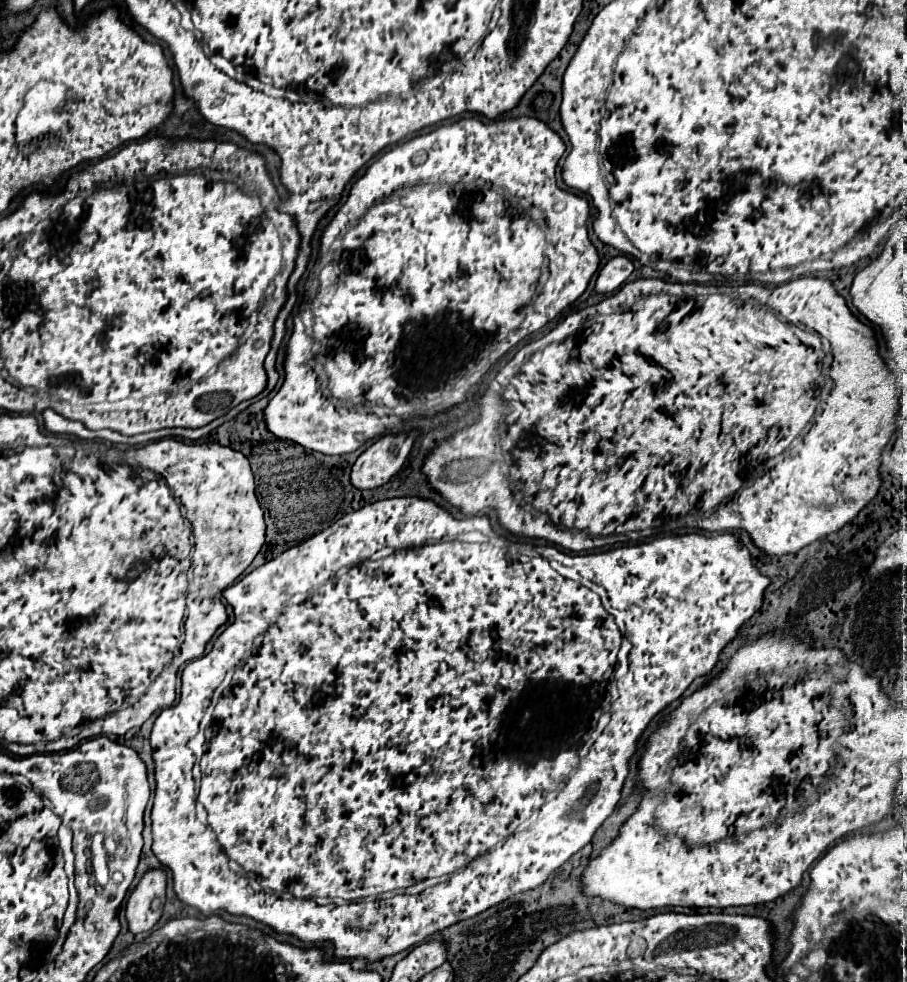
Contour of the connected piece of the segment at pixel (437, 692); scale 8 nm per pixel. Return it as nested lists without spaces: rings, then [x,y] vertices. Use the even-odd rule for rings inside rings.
[[[402,496],[402,498],[386,498],[386,500],[378,500],[378,502],[372,502],[372,504],[366,504],[366,506],[364,506],[364,508],[360,508],[360,510],[356,510],[356,512],[350,512],[350,514],[344,514],[344,516],[342,516],[342,518],[340,518],[340,520],[336,520],[336,522],[334,522],[334,524],[332,524],[332,526],[328,526],[328,528],[326,528],[326,530],[322,530],[322,532],[320,532],[320,534],[316,534],[316,536],[312,536],[312,538],[308,538],[308,540],[304,540],[304,542],[300,542],[300,544],[296,544],[296,546],[292,546],[292,548],[288,548],[288,550],[286,550],[286,552],[282,552],[282,554],[280,554],[280,556],[276,556],[276,558],[272,558],[272,560],[268,560],[268,562],[266,562],[266,564],[262,564],[262,566],[260,566],[260,568],[256,568],[256,570],[252,570],[252,572],[250,572],[250,574],[246,574],[246,576],[244,576],[244,578],[242,578],[242,580],[238,580],[238,582],[236,582],[236,584],[232,584],[232,586],[228,586],[228,588],[226,588],[226,590],[224,590],[224,598],[226,598],[226,602],[228,602],[228,604],[230,604],[230,606],[232,606],[232,608],[234,608],[234,622],[230,622],[230,624],[228,624],[228,626],[226,626],[226,628],[224,628],[224,632],[222,632],[222,634],[220,634],[220,636],[218,636],[218,638],[216,638],[216,640],[214,640],[214,646],[212,646],[212,650],[210,650],[210,652],[208,652],[208,654],[206,654],[206,656],[200,656],[200,658],[196,658],[196,660],[192,660],[192,661],[190,661],[190,664],[187,664],[187,665],[186,665],[186,666],[185,666],[185,668],[184,668],[184,670],[182,670],[182,694],[180,694],[180,702],[178,702],[178,704],[174,704],[174,706],[170,706],[170,708],[164,708],[164,710],[162,710],[162,712],[160,712],[160,714],[158,714],[158,718],[156,718],[156,722],[154,722],[154,728],[152,728],[152,734],[150,734],[150,746],[152,746],[152,758],[154,758],[154,778],[156,778],[156,789],[155,789],[155,794],[154,794],[154,806],[152,806],[152,838],[154,838],[154,844],[152,844],[152,852],[154,852],[154,856],[156,856],[156,858],[158,858],[158,860],[160,860],[160,864],[162,864],[162,866],[166,866],[166,868],[168,868],[168,870],[170,870],[170,872],[172,872],[172,882],[174,882],[174,892],[176,892],[176,896],[178,896],[178,898],[180,898],[180,900],[182,900],[182,902],[184,902],[184,904],[188,904],[188,906],[194,906],[194,908],[198,908],[198,910],[200,910],[200,912],[202,912],[202,914],[204,914],[204,916],[210,916],[210,914],[214,914],[214,912],[218,912],[218,910],[224,910],[224,912],[228,912],[228,914],[232,914],[232,916],[248,916],[248,918],[252,918],[252,920],[256,920],[256,922],[262,922],[262,924],[266,924],[266,926],[270,926],[270,928],[272,928],[272,930],[274,930],[274,932],[278,932],[278,934],[288,934],[288,936],[294,936],[294,938],[298,938],[298,940],[302,940],[302,942],[330,942],[330,944],[334,944],[334,956],[336,956],[336,958],[362,958],[362,960],[366,960],[366,962],[374,962],[374,960],[380,960],[380,958],[386,958],[386,956],[394,956],[394,954],[398,954],[398,952],[402,952],[402,950],[408,950],[408,948],[412,948],[412,946],[418,946],[418,944],[422,944],[422,942],[424,942],[424,940],[426,940],[426,938],[428,938],[428,936],[432,936],[432,934],[434,934],[434,932],[440,932],[440,930],[444,930],[444,928],[448,928],[448,926],[452,926],[452,924],[456,924],[456,922],[460,922],[460,920],[468,920],[468,918],[474,918],[474,916],[476,916],[476,914],[482,914],[482,912],[486,912],[486,910],[488,910],[488,908],[492,908],[492,906],[498,906],[498,904],[502,904],[502,902],[506,902],[506,900],[508,900],[508,898],[512,898],[512,896],[514,896],[514,894],[520,894],[520,892],[528,892],[528,890],[534,890],[534,888],[540,888],[540,886],[542,886],[542,884],[544,884],[544,882],[546,882],[546,878],[548,878],[548,876],[550,876],[550,874],[552,874],[552,872],[554,872],[554,870],[558,870],[558,868],[560,868],[560,866],[562,866],[562,864],[564,864],[564,862],[566,862],[566,860],[568,860],[568,858],[570,858],[570,856],[572,856],[572,854],[576,854],[576,852],[578,852],[578,850],[582,850],[582,848],[584,848],[584,846],[586,846],[586,844],[588,844],[588,842],[590,842],[590,840],[592,840],[592,836],[594,836],[594,832],[596,832],[596,830],[598,830],[598,828],[600,828],[600,826],[602,826],[602,822],[604,822],[604,820],[606,820],[606,818],[608,818],[608,816],[610,816],[610,814],[612,814],[612,812],[614,812],[614,808],[616,808],[616,804],[618,804],[618,802],[620,802],[620,796],[622,796],[622,786],[624,786],[624,780],[626,780],[626,776],[628,776],[628,770],[630,770],[630,766],[628,766],[628,764],[630,764],[630,758],[632,758],[632,756],[634,756],[634,754],[636,754],[636,748],[638,748],[638,740],[640,740],[640,736],[642,736],[642,732],[644,732],[644,730],[646,730],[646,726],[648,726],[648,724],[650,724],[650,722],[652,722],[652,718],[654,718],[654,716],[658,716],[658,714],[660,714],[660,712],[662,712],[662,710],[664,710],[664,708],[666,708],[666,706],[670,706],[670,704],[672,704],[672,702],[674,702],[674,700],[678,700],[678,698],[680,698],[680,696],[682,696],[682,694],[684,694],[684,692],[686,692],[686,688],[688,688],[688,686],[690,686],[690,684],[692,684],[692,682],[694,682],[694,680],[696,680],[696,678],[700,678],[700,676],[706,676],[706,674],[710,674],[710,672],[712,672],[712,668],[714,668],[714,666],[716,666],[716,662],[718,662],[718,658],[720,658],[720,652],[722,652],[722,650],[724,650],[724,646],[726,646],[726,644],[728,644],[728,642],[732,642],[732,640],[734,640],[734,638],[736,638],[736,634],[738,634],[738,630],[740,630],[740,628],[742,628],[742,624],[744,624],[744,622],[746,622],[746,620],[748,620],[748,618],[752,618],[752,614],[754,614],[754,612],[756,612],[756,610],[760,610],[760,606],[762,606],[762,600],[764,600],[764,590],[766,590],[766,586],[768,586],[768,584],[770,584],[770,578],[768,578],[768,576],[764,576],[764,574],[762,574],[762,572],[760,572],[760,570],[758,570],[758,568],[756,568],[756,566],[754,566],[754,562],[752,562],[752,554],[750,554],[750,550],[748,550],[748,548],[746,548],[746,546],[744,546],[744,544],[742,544],[742,542],[740,542],[740,540],[738,540],[738,536],[734,536],[734,534],[730,534],[730,532],[724,532],[724,534],[716,534],[716,536],[704,536],[704,534],[696,534],[696,532],[692,532],[692,534],[676,534],[676,536],[662,536],[662,538],[654,538],[654,540],[652,540],[652,542],[644,542],[644,544],[636,544],[636,546],[620,546],[620,548],[614,548],[614,550],[606,550],[606,552],[596,552],[596,554],[582,554],[582,556],[580,556],[580,554],[566,554],[566,552],[562,552],[562,550],[558,550],[558,548],[556,548],[556,546],[550,546],[550,544],[546,544],[546,546],[534,546],[534,545],[532,545],[532,544],[530,544],[530,543],[525,543],[525,544],[527,544],[527,545],[526,545],[526,546],[531,546],[531,547],[532,547],[532,546],[533,546],[533,547],[536,547],[536,551],[537,551],[537,552],[538,552],[538,555],[537,555],[537,556],[534,556],[534,557],[531,557],[531,556],[529,556],[529,555],[528,555],[528,550],[529,550],[529,548],[530,548],[530,547],[526,547],[526,546],[525,546],[525,548],[524,548],[524,547],[522,547],[522,546],[520,546],[520,544],[519,544],[519,543],[516,543],[516,554],[511,554],[511,553],[510,553],[510,552],[509,552],[509,551],[508,551],[508,545],[509,545],[509,543],[511,543],[511,542],[512,542],[512,541],[510,541],[510,540],[508,540],[508,539],[506,539],[506,538],[505,538],[505,537],[503,537],[503,536],[501,536],[501,535],[499,535],[499,534],[497,534],[497,535],[496,535],[496,542],[494,542],[494,541],[493,541],[493,542],[492,542],[492,543],[468,543],[468,542],[465,542],[465,541],[460,541],[460,540],[458,540],[458,539],[457,539],[457,540],[454,540],[454,539],[452,539],[452,538],[450,538],[450,537],[444,537],[444,536],[454,536],[454,534],[462,534],[462,532],[470,532],[470,530],[480,530],[480,532],[484,532],[484,534],[488,534],[488,536],[492,536],[492,530],[490,530],[490,518],[488,518],[488,516],[486,516],[486,514],[478,514],[478,516],[468,516],[468,518],[460,518],[460,520],[458,520],[458,518],[454,518],[454,516],[452,516],[452,514],[450,514],[450,512],[448,512],[448,510],[446,510],[446,508],[442,508],[442,506],[438,506],[438,504],[434,504],[434,502],[432,502],[432,500],[428,500],[428,498],[416,498],[416,496]],[[384,546],[398,546],[398,550],[396,550],[396,552],[394,552],[394,554],[390,554],[390,556],[386,556],[386,558],[380,558],[380,560],[366,560],[366,558],[370,558],[370,556],[372,556],[372,554],[374,554],[374,552],[376,552],[376,550],[380,550],[380,548],[384,548]],[[552,558],[554,558],[554,560],[558,560],[558,562],[562,562],[562,564],[566,564],[566,566],[576,566],[576,568],[578,568],[578,570],[580,570],[580,576],[582,576],[582,578],[579,578],[579,574],[577,574],[577,573],[573,573],[573,574],[571,574],[571,576],[570,576],[570,579],[572,579],[572,580],[568,580],[568,578],[562,578],[562,576],[560,576],[560,574],[558,574],[558,572],[556,572],[556,570],[554,570],[554,568],[552,568],[552,566],[551,566],[551,565],[550,565],[550,562],[551,562],[551,561],[554,561],[554,560],[552,560]],[[342,566],[348,566],[348,568],[350,568],[350,566],[354,566],[354,568],[350,568],[350,570],[348,570],[348,572],[346,572],[346,574],[342,574],[342,576],[340,576],[340,578],[332,578],[332,580],[330,580],[330,582],[326,582],[326,580],[328,580],[328,578],[330,578],[330,576],[332,576],[332,574],[336,574],[336,570],[338,570],[338,568],[342,568]],[[310,588],[318,588],[318,590],[314,590],[314,592],[312,592],[312,594],[310,594],[310,596],[308,596],[308,598],[306,598],[306,600],[304,600],[304,602],[300,602],[300,604],[294,604],[294,606],[288,606],[288,608],[286,608],[286,610],[284,610],[284,612],[282,612],[282,606],[284,606],[284,604],[286,604],[286,602],[288,602],[288,598],[290,598],[290,596],[294,596],[294,594],[296,594],[296,592],[308,592],[308,590],[310,590]],[[258,634],[264,634],[264,640],[262,640],[262,646],[260,646],[260,648],[258,648],[258,652],[256,652],[256,654],[250,654],[250,656],[246,656],[246,660],[244,660],[244,664],[242,664],[242,666],[237,666],[237,667],[236,667],[236,668],[235,668],[235,669],[234,669],[234,670],[233,670],[233,671],[232,671],[232,672],[230,672],[230,673],[229,673],[229,674],[228,674],[228,675],[227,675],[227,676],[226,676],[226,672],[228,672],[228,670],[230,670],[230,668],[232,668],[232,666],[236,666],[236,664],[238,664],[238,662],[240,662],[240,658],[242,658],[242,656],[244,656],[244,652],[246,652],[246,650],[250,650],[250,648],[252,648],[252,640],[254,640],[254,638],[256,638],[256,636],[258,636]],[[614,670],[615,670],[615,680],[618,680],[618,679],[620,679],[620,678],[621,678],[621,677],[623,677],[623,676],[624,676],[624,675],[626,675],[626,676],[624,676],[624,678],[622,678],[622,680],[620,680],[620,684],[618,684],[618,690],[620,690],[620,698],[618,698],[618,700],[616,700],[616,702],[614,702],[614,704],[612,704],[612,708],[610,708],[610,684],[612,684],[612,680],[614,680]],[[518,690],[524,690],[524,698],[520,698],[520,700],[528,700],[528,702],[530,702],[530,700],[532,700],[532,702],[534,702],[534,706],[532,706],[532,704],[528,704],[528,708],[526,708],[526,702],[524,702],[524,704],[518,704],[518,706],[516,706],[516,698],[518,698],[518,696],[516,696],[516,692],[518,692]],[[542,700],[544,700],[544,710],[534,710],[534,712],[532,712],[532,708],[536,708],[536,702],[538,702],[538,704],[540,704],[540,706],[542,706]],[[608,710],[610,710],[610,712],[612,712],[612,720],[610,720],[610,724],[608,724],[608,726],[606,726],[606,730],[604,730],[604,732],[602,732],[602,734],[600,734],[600,736],[598,736],[598,738],[596,738],[596,742],[595,742],[595,739],[592,739],[592,737],[591,737],[591,734],[592,734],[592,732],[594,732],[594,728],[596,728],[596,724],[598,724],[598,718],[600,718],[600,716],[602,716],[602,714],[604,714],[604,712],[608,712]],[[524,714],[530,714],[530,724],[528,724],[528,726],[526,726],[526,728],[520,728],[520,748],[518,748],[518,724],[520,724],[520,720],[522,720],[522,716],[524,716]],[[500,734],[508,734],[508,748],[502,748],[502,746],[500,746]],[[577,767],[578,767],[578,776],[571,776],[571,775],[572,775],[572,774],[573,774],[573,773],[574,773],[574,771],[575,771],[575,769],[576,769],[576,768],[577,768]],[[231,861],[233,861],[233,862],[235,862],[235,863],[236,863],[236,864],[237,864],[237,865],[238,865],[238,866],[239,866],[239,867],[240,867],[240,868],[242,868],[242,869],[243,869],[243,870],[244,870],[244,871],[245,871],[245,872],[246,872],[246,873],[245,873],[245,872],[244,872],[244,871],[243,871],[243,870],[241,870],[241,871],[237,871],[237,872],[235,872],[235,871],[234,871],[234,870],[233,870],[233,869],[232,869],[232,862],[231,862]],[[270,890],[276,890],[276,892],[290,892],[290,894],[294,894],[294,896],[296,896],[296,898],[290,898],[290,894],[272,894],[272,892],[270,892]],[[394,890],[398,890],[398,894],[394,894],[394,896],[378,896],[378,894],[384,894],[384,892],[394,892]],[[316,896],[330,896],[330,898],[334,898],[334,896],[338,896],[338,898],[344,898],[344,900],[350,900],[350,902],[344,902],[344,904],[340,904],[340,906],[338,906],[338,904],[328,904],[328,906],[318,906],[318,904],[316,904],[316,902],[314,902],[314,900],[310,900],[310,898],[316,898]]]

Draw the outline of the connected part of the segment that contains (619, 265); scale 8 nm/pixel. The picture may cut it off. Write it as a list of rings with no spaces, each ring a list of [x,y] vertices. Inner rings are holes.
[[[616,256],[612,258],[598,274],[598,280],[596,280],[596,292],[598,294],[612,294],[616,292],[626,280],[628,276],[634,272],[634,266],[632,262],[626,258],[626,256]]]

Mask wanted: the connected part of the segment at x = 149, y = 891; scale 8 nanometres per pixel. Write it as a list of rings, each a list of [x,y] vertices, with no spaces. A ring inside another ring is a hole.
[[[150,870],[132,890],[126,904],[126,920],[132,934],[150,932],[162,916],[166,892],[166,874],[162,870]]]

